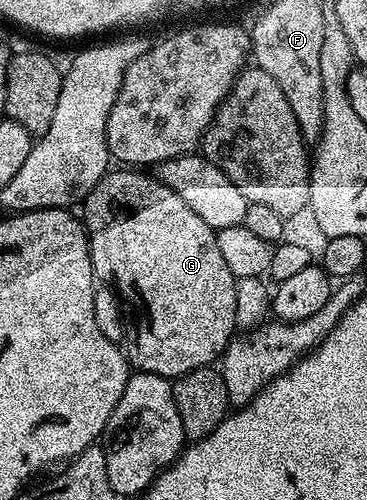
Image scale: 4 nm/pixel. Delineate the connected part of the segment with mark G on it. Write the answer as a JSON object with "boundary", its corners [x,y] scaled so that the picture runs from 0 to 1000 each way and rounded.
{"boundary":[[[379,338],[313,340],[283,350],[278,362],[240,386],[221,408],[221,420],[226,420],[221,438],[237,456],[248,528],[259,540],[262,560],[272,568],[294,566],[324,588],[324,598],[335,604],[335,622],[346,628],[346,670],[357,676],[346,694],[341,692],[341,716],[349,728],[368,742],[417,746],[474,762],[490,758],[496,750],[512,750],[550,734],[578,732],[605,712],[621,686],[643,668],[646,652],[638,638],[646,612],[643,554],[635,546],[624,546],[624,530],[613,530],[610,518],[602,516],[602,498],[591,492],[586,462],[569,450],[559,450],[559,442],[548,442],[548,434],[537,434],[537,426],[526,426],[526,418],[515,418],[515,410],[504,410],[504,402],[471,378],[436,366],[420,348],[392,346]]]}

